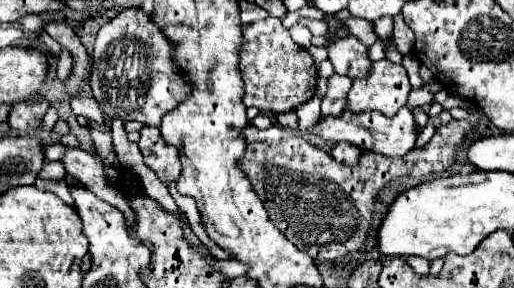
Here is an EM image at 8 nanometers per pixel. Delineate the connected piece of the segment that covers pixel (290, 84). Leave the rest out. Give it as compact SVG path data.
M268 17L242 25L244 45L240 71L244 79L244 105L258 107L262 113L284 113L300 107L310 101L316 93L318 69L312 55L296 45L290 37L290 31L282 25L280 19Z

